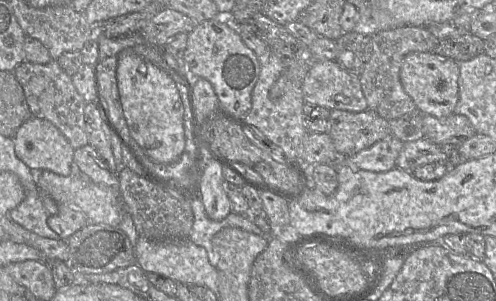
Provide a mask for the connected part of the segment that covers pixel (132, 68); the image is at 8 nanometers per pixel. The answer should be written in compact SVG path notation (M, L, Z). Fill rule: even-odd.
M124 49L118 54L116 77L131 137L152 162L170 164L178 161L185 148L185 134L184 108L175 81L132 49Z

